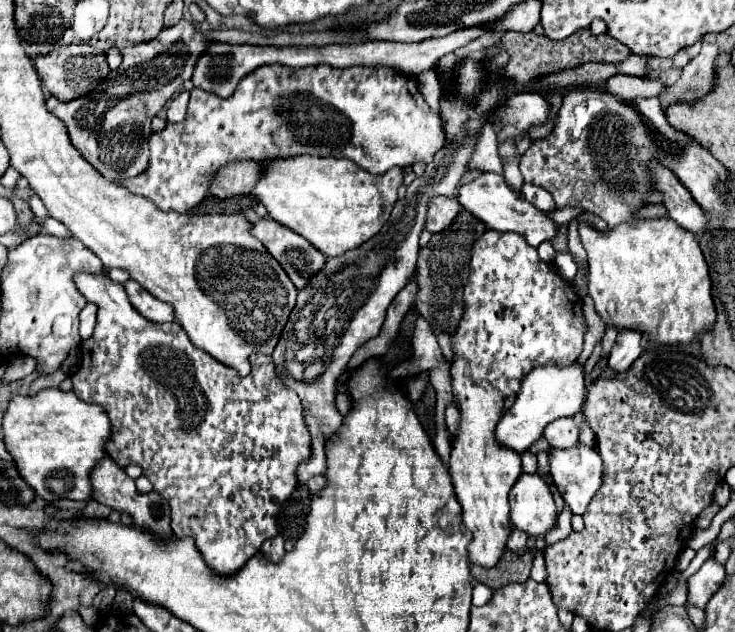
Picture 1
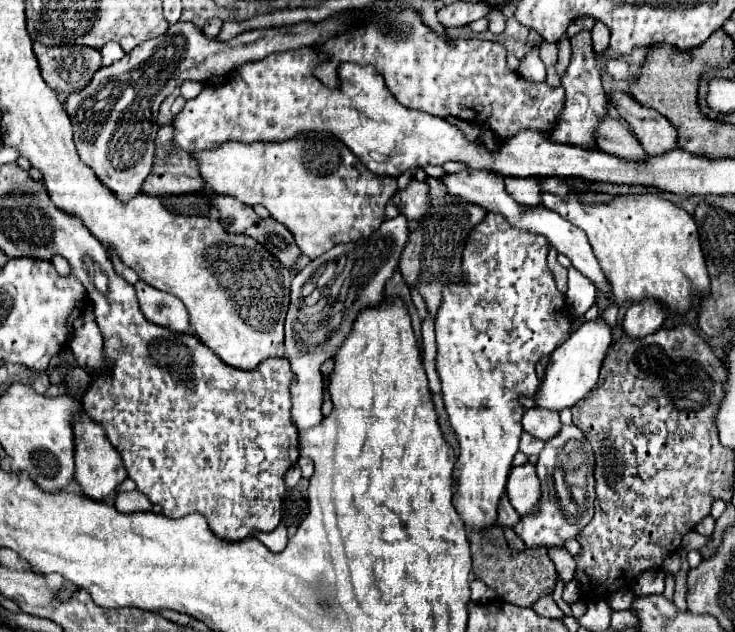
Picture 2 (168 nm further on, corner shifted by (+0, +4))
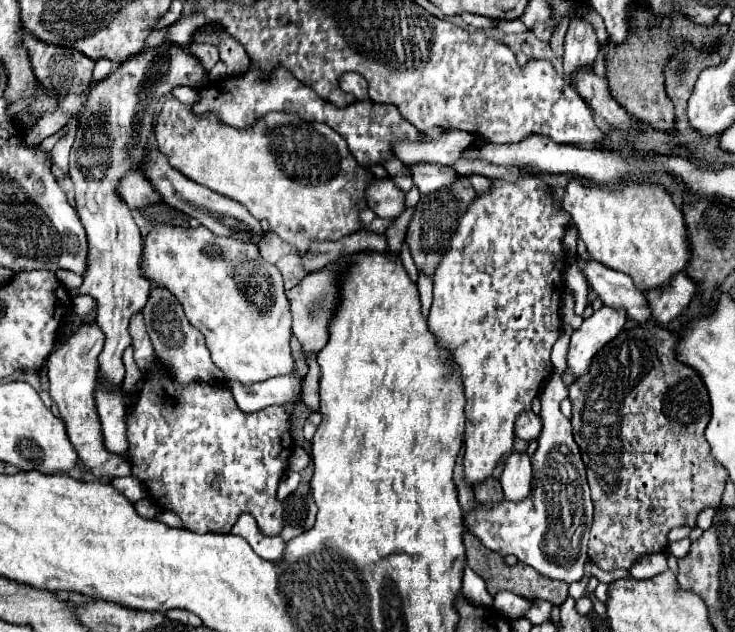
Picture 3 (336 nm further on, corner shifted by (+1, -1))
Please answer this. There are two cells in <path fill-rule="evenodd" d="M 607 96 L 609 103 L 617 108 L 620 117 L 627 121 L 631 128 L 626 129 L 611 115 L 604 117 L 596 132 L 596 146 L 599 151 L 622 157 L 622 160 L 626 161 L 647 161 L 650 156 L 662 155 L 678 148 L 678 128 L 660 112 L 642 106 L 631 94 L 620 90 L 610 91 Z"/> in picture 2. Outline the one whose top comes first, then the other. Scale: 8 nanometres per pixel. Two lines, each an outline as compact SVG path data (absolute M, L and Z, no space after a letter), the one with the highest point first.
M620 90L607 93L609 103L630 125L642 149L650 156L662 155L678 148L678 128L660 112L642 106L631 94Z
M611 115L604 117L602 125L598 127L596 146L599 151L622 157L626 161L647 161L650 158L631 129L626 129Z

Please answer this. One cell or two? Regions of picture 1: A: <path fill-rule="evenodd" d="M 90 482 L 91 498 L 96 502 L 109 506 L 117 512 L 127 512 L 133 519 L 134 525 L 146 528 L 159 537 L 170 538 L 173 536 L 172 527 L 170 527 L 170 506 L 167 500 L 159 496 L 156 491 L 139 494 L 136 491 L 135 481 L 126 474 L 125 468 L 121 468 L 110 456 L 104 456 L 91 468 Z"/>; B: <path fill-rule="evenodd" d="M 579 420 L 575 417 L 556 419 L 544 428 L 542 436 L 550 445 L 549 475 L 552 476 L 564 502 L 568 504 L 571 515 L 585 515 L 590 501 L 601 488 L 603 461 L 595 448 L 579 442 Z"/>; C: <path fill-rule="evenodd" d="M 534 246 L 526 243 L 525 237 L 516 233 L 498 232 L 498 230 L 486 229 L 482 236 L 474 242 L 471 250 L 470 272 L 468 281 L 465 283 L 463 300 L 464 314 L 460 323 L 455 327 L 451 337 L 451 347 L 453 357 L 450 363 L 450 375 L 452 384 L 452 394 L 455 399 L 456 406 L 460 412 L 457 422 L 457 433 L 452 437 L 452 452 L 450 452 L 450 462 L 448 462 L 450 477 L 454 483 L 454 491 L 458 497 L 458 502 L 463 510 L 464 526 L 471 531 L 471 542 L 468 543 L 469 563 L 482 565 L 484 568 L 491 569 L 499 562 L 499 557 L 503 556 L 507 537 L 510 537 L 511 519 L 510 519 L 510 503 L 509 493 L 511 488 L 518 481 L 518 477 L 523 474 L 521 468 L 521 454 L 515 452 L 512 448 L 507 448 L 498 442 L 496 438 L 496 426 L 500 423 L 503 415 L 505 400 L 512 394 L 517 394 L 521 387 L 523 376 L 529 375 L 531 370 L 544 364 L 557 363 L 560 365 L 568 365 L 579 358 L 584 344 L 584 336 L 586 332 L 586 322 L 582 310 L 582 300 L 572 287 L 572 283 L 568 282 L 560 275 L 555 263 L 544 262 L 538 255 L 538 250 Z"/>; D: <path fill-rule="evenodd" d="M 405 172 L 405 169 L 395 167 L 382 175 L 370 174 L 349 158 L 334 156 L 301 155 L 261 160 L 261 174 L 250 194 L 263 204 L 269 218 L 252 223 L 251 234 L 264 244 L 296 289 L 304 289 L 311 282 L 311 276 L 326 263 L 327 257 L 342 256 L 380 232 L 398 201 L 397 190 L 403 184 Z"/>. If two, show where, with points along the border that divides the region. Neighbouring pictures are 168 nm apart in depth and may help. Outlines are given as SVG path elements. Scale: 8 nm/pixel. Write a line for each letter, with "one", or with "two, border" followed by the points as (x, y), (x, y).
A: one
B: two, border (578, 442), (573, 443), (569, 447), (550, 447)
C: one
D: two, border (269, 218), (299, 233), (326, 257)

